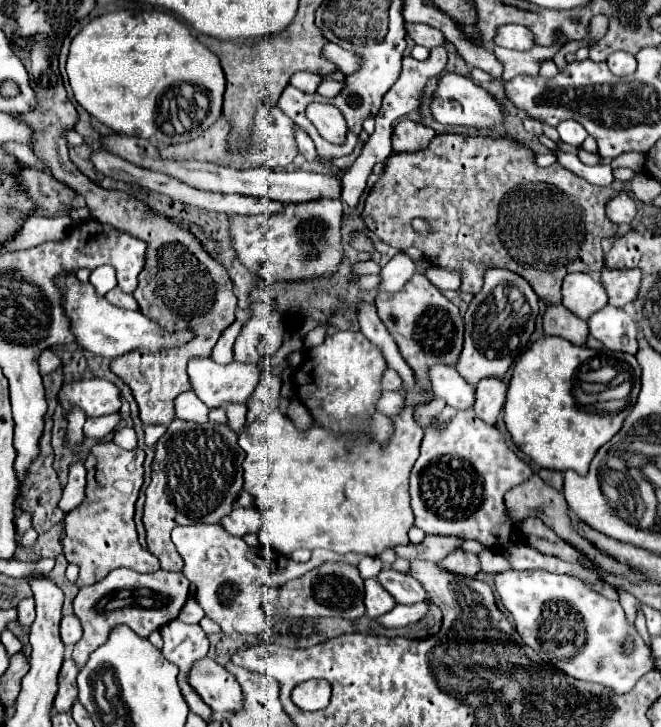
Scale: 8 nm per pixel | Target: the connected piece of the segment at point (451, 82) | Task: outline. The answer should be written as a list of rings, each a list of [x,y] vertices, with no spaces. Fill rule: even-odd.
[[[444,74],[440,76],[438,88],[434,92],[434,100],[430,104],[432,116],[446,126],[472,126],[472,128],[494,128],[502,126],[506,120],[504,106],[498,98],[494,98],[490,92],[486,92],[480,84],[474,80],[460,76],[460,74]]]

